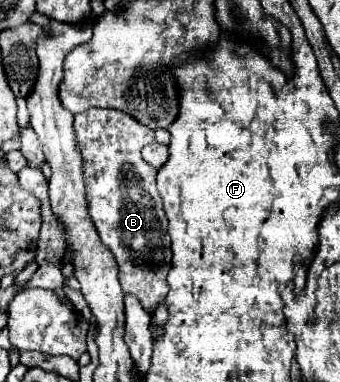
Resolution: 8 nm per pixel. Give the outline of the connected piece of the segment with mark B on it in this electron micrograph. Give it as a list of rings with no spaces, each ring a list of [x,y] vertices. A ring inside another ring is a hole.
[[[88,109],[86,113],[74,115],[74,135],[84,161],[88,213],[100,239],[118,263],[122,291],[138,297],[142,307],[154,313],[168,293],[166,275],[170,267],[168,219],[156,189],[158,171],[140,157],[142,147],[156,141],[154,131],[120,111]]]

